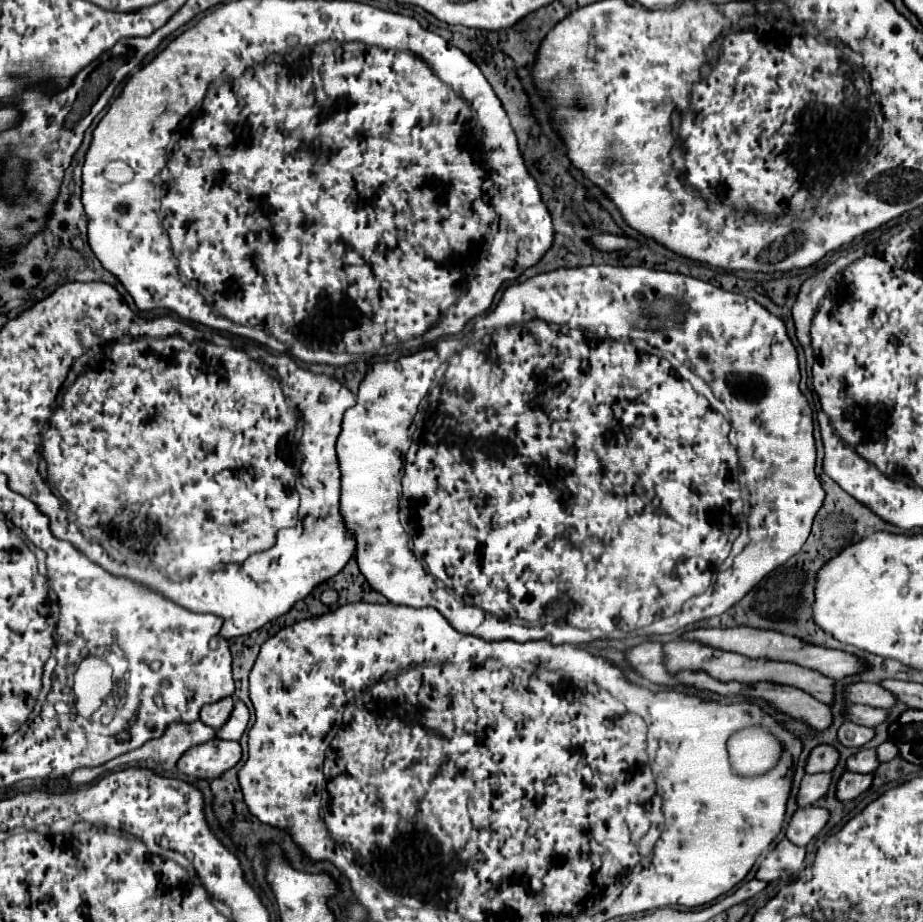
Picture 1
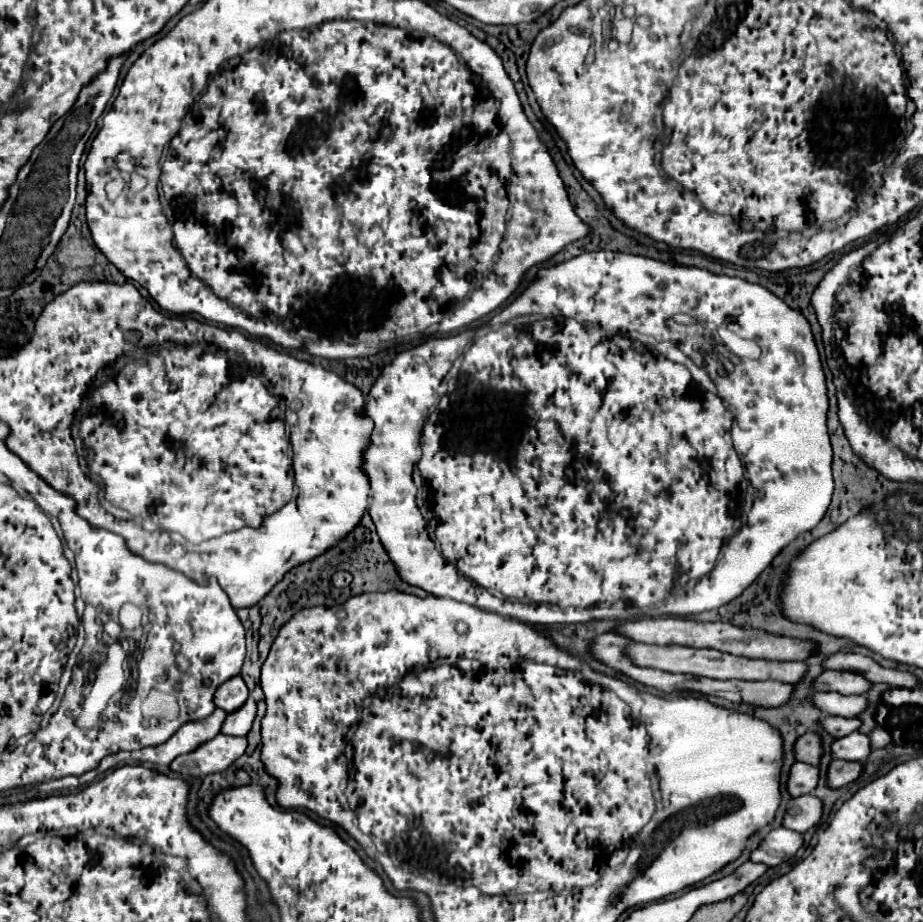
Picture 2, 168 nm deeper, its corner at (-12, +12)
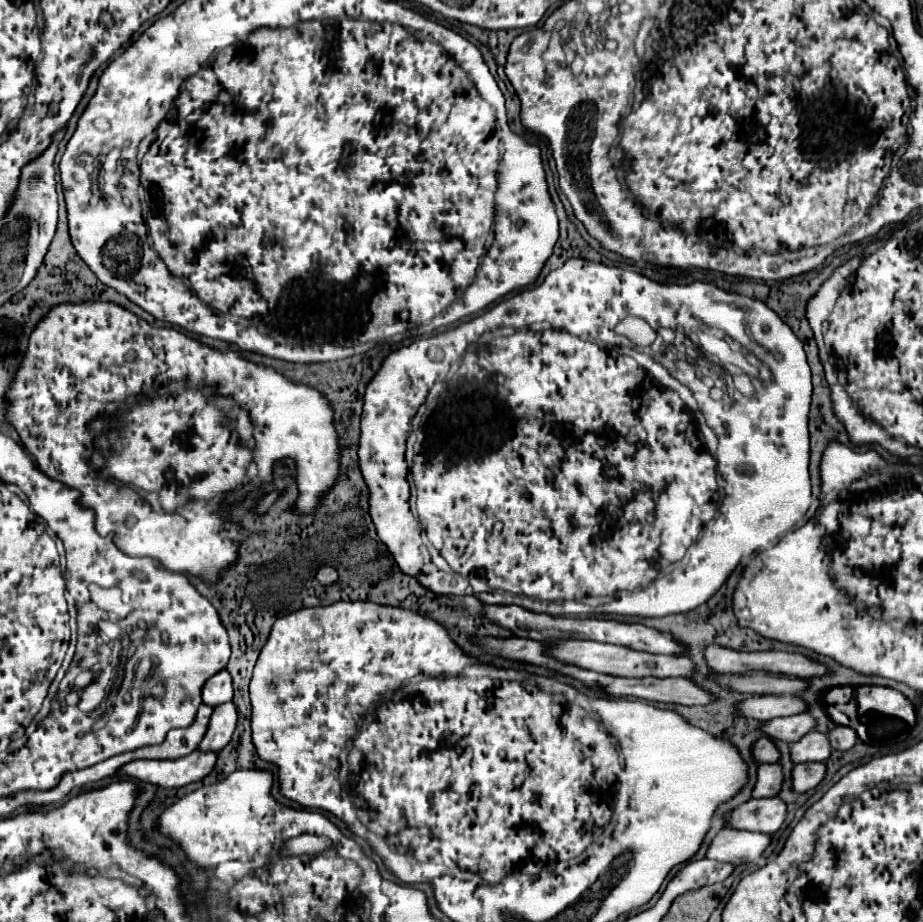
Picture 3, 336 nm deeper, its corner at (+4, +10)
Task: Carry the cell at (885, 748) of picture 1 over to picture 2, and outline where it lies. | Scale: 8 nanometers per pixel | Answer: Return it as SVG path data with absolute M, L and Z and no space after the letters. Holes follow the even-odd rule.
M876 727L876 729L870 733L870 737L872 737L872 747L874 747L874 749L882 749L882 747L886 747L886 745L892 743L890 733L888 733L886 729L882 729L882 727Z

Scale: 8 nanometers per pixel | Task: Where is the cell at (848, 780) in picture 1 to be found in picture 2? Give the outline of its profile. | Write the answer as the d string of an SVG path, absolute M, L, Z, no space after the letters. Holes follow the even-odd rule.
M834 759L830 763L830 769L828 769L828 785L832 789L840 789L840 787L856 781L860 777L862 769L864 769L864 763Z

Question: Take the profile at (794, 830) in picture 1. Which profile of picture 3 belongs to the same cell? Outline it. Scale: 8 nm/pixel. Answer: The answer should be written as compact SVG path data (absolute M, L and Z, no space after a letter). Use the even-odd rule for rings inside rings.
M780 797L750 799L738 805L726 817L726 827L758 833L774 833L786 819L786 803Z

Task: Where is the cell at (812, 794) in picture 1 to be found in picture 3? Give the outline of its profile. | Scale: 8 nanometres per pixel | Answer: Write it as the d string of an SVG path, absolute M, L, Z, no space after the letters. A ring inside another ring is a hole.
M758 765L756 785L752 789L752 797L774 797L782 785L782 767L772 765Z

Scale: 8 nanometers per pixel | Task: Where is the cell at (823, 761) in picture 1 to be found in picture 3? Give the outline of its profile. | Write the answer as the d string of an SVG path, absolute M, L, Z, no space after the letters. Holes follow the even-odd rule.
M760 737L754 745L752 745L752 757L760 763L778 763L780 753L774 747L774 743L768 737Z

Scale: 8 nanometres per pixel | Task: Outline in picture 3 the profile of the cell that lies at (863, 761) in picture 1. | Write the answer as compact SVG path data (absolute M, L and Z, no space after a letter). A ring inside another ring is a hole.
M818 731L806 733L800 741L790 745L792 763L808 763L808 761L826 761L832 753L828 737Z

